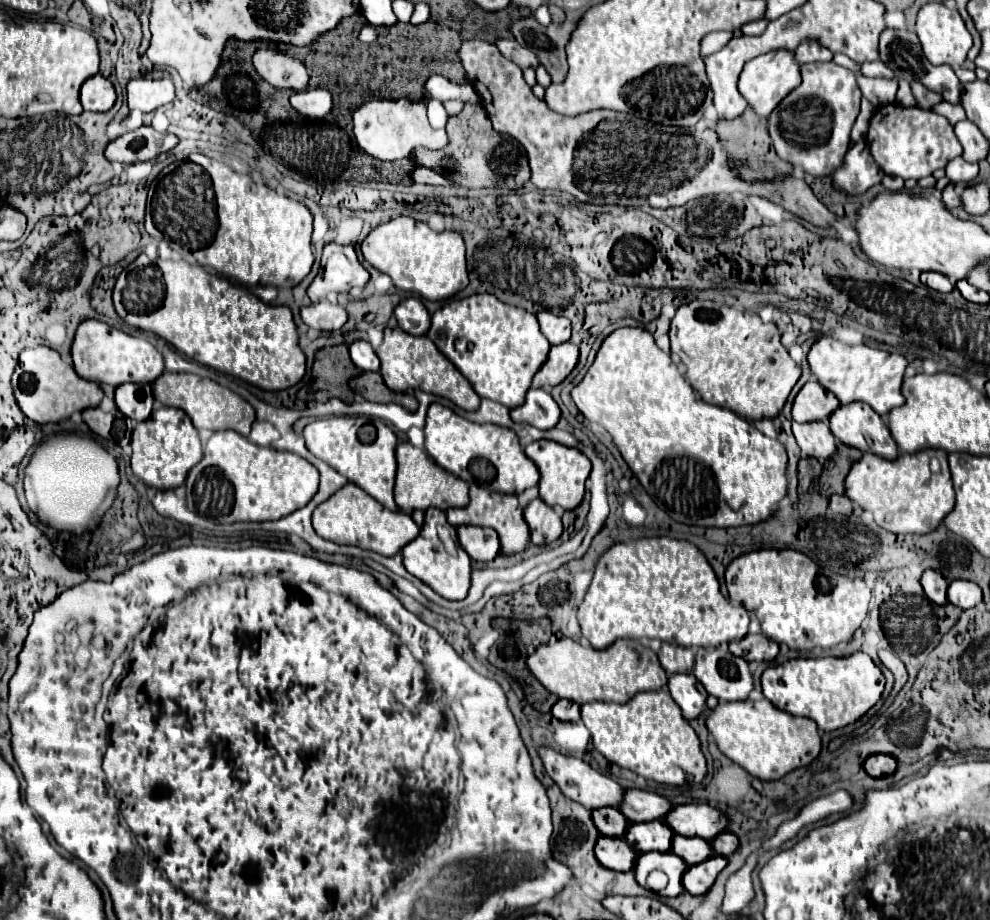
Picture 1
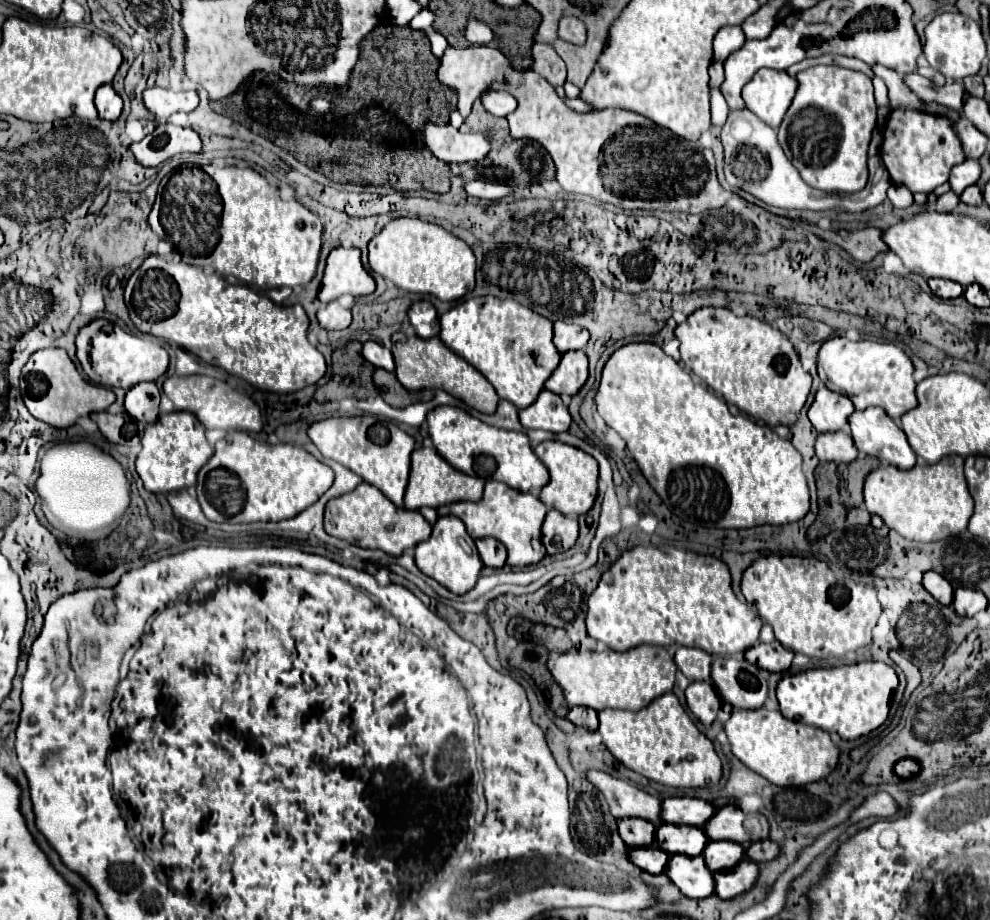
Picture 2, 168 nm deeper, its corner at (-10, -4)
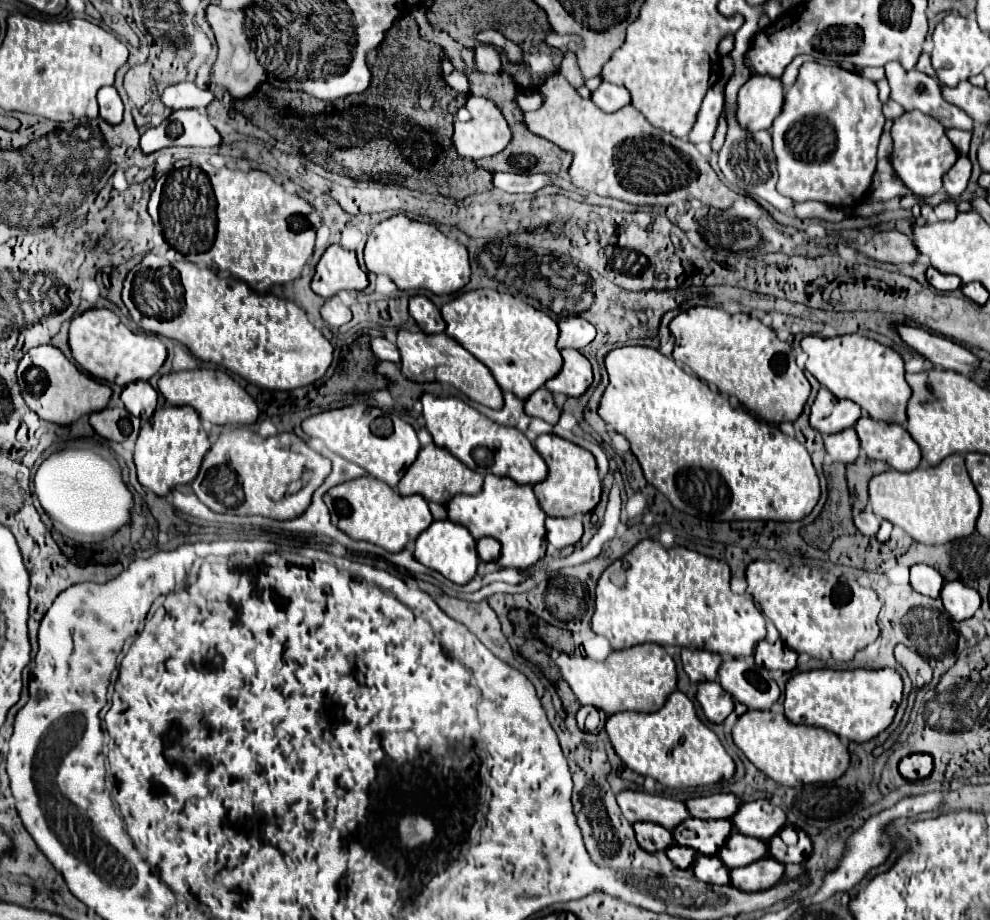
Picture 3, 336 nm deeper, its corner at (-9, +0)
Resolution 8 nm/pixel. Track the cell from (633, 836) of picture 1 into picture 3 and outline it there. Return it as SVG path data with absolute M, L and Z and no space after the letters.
M689 818L673 828L673 840L679 846L693 848L703 856L713 856L719 852L723 840L731 834L731 820L699 820Z

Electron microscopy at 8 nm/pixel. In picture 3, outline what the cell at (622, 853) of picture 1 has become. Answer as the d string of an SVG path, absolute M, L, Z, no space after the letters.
M673 844L671 848L665 850L665 856L677 866L677 868L689 868L691 866L691 860L695 860L695 852L691 852L691 848L683 848L683 846L677 846Z

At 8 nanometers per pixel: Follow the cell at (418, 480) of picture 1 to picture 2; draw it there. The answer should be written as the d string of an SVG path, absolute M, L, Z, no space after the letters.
M416 448L412 452L412 466L410 466L410 480L408 480L406 496L404 496L404 508L408 510L418 510L422 506L440 508L460 500L476 502L480 500L482 490L484 490L484 480L466 476L464 472L456 470L434 448Z

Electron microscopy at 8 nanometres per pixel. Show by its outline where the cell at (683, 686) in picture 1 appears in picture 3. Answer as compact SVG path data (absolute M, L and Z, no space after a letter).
M717 682L699 684L697 700L699 700L707 720L715 722L715 724L721 724L733 712L731 696L727 696L727 692L723 692L723 688L719 688Z

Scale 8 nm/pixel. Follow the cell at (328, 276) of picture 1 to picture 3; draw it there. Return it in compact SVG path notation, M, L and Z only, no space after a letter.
M331 244L325 250L325 254L321 256L321 260L317 262L317 272L313 276L311 288L315 294L319 294L323 298L331 298L339 290L365 290L367 284L369 284L367 274L359 268L357 254L353 250L345 250L341 244Z

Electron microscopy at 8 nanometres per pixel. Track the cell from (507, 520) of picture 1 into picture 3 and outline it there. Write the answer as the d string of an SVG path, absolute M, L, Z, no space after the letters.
M487 474L481 494L453 496L447 504L451 522L463 524L475 540L491 536L501 542L499 564L503 568L529 568L545 556L545 512L531 486L515 484L511 478Z

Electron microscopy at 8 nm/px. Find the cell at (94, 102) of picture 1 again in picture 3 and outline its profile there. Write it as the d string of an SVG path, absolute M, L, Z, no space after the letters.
M105 86L97 94L99 116L111 124L119 124L123 120L123 102L113 86Z

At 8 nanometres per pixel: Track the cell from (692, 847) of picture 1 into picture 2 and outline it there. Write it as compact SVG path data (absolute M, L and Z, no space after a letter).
M728 840L710 842L702 856L704 856L704 860L706 860L706 864L712 872L730 870L740 860L746 858L746 848L742 844L734 844L734 842L728 842Z

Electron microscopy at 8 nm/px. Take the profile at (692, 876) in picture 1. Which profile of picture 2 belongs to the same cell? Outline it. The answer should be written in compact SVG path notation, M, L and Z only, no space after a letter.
M742 860L736 868L728 872L716 872L716 890L714 894L720 898L736 898L754 888L758 880L758 864L754 860Z

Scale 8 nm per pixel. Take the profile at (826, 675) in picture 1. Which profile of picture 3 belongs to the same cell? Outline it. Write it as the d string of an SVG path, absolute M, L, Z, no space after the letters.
M893 668L879 670L809 670L789 678L785 686L785 716L793 724L821 726L843 740L867 742L885 730L903 696L901 676Z

